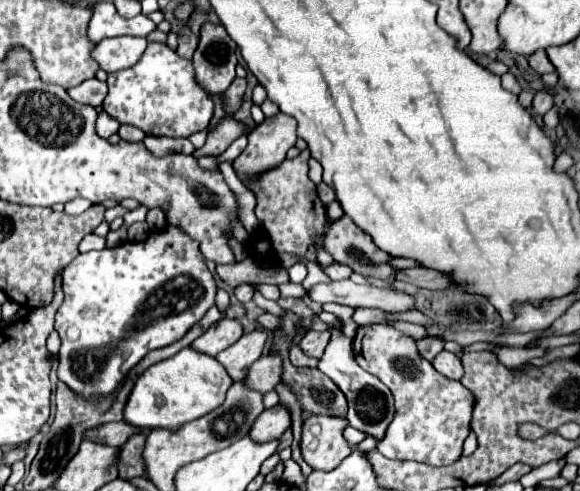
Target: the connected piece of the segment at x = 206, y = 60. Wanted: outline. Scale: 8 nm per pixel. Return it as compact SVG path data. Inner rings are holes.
M205 24L201 28L199 46L193 56L197 84L209 94L223 94L235 80L237 44L229 38L227 30L219 24Z

